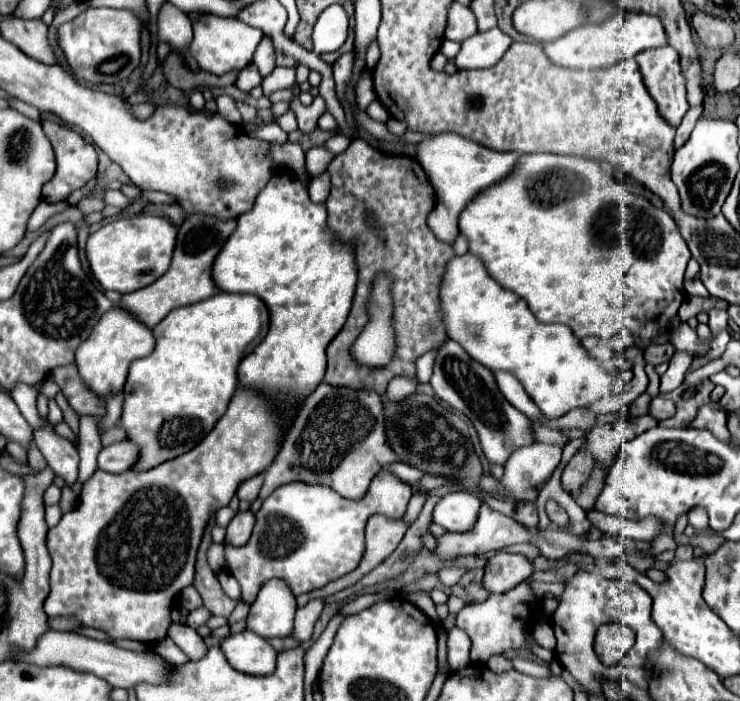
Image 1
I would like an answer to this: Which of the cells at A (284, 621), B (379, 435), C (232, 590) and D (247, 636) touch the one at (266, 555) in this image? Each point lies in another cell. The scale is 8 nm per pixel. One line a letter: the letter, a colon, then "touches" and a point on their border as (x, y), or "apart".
A: touches (275, 578)
B: touches (328, 487)
C: touches (237, 583)
D: apart

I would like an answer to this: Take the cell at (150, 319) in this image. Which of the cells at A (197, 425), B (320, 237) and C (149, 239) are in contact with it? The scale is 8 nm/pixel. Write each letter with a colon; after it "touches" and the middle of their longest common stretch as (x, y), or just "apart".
A: touches (186, 305)
B: touches (217, 256)
C: touches (164, 273)

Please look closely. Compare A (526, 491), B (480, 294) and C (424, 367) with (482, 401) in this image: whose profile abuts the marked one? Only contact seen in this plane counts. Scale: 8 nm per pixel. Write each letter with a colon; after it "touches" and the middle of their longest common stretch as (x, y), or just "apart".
A: touches (515, 450)
B: touches (471, 356)
C: touches (433, 366)

